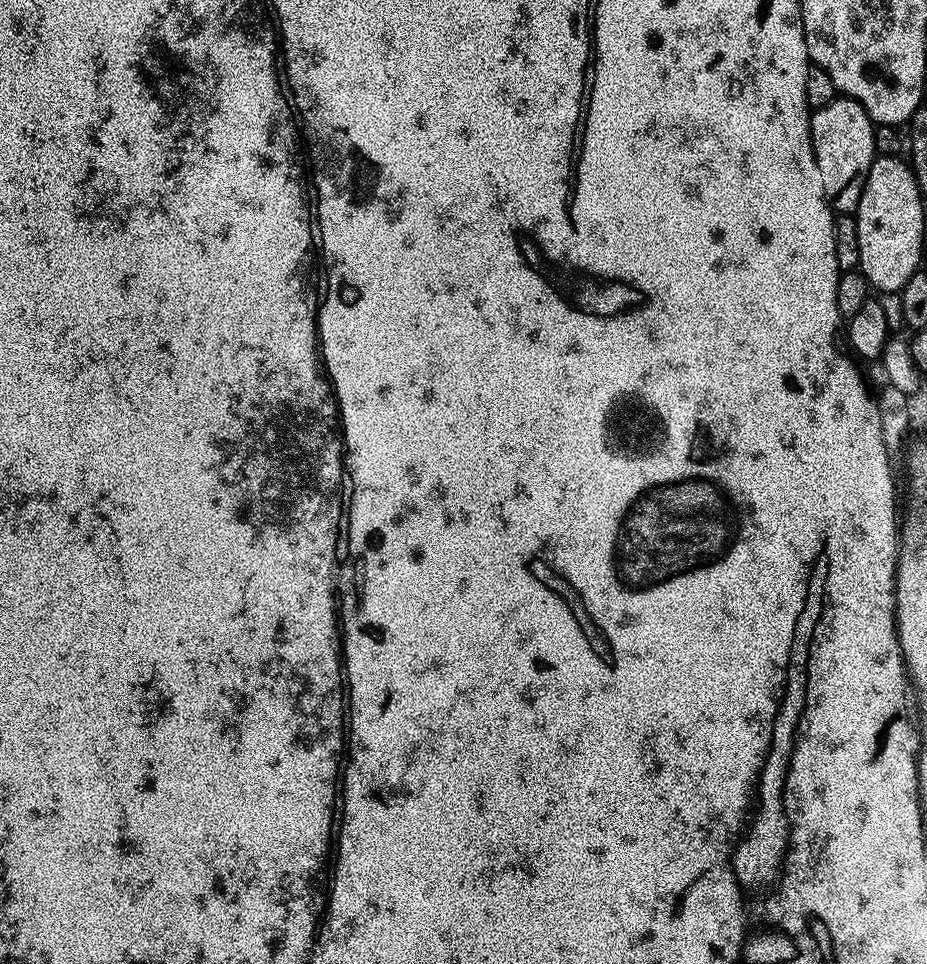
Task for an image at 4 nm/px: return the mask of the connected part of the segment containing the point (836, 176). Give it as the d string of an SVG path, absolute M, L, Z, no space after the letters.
M841 96L829 106L815 109L811 118L812 149L822 177L823 194L835 213L855 213L866 174L876 157L874 122L857 100Z

